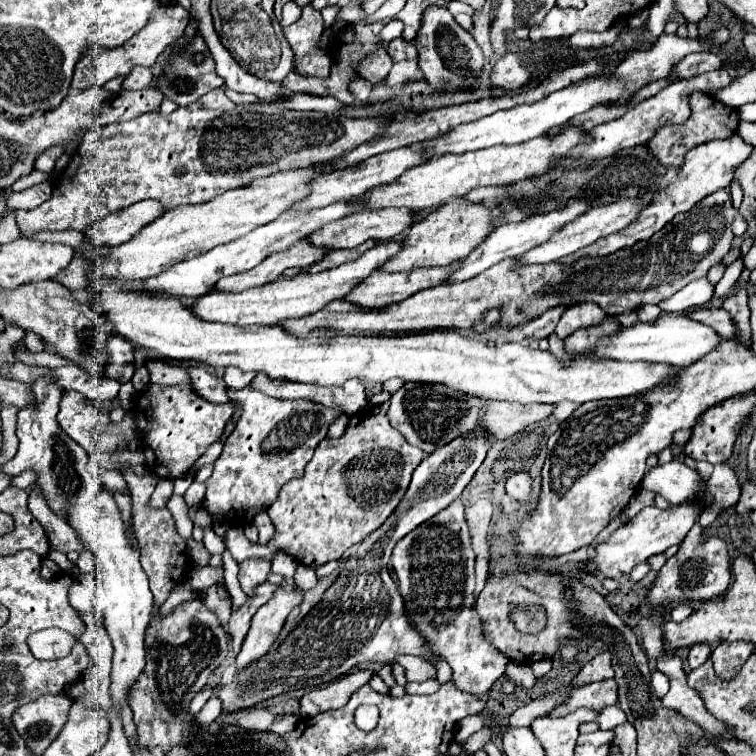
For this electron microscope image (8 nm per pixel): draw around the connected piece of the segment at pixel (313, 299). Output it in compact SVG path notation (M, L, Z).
M385 241L369 251L365 251L359 259L339 265L337 269L327 269L321 273L299 273L295 277L283 277L279 281L267 283L263 287L247 289L241 293L223 293L213 291L203 297L199 297L191 311L203 319L203 321L219 321L219 323L231 323L231 325L277 325L291 317L303 317L307 313L315 313L329 301L341 299L347 295L359 281L363 281L369 273L373 273L377 267L381 267L387 259L391 259L395 253L399 253L403 245L399 241Z

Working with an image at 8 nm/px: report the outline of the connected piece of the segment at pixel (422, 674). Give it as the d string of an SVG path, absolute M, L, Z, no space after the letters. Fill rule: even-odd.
M403 655L403 657L397 657L397 663L407 669L407 681L427 681L427 679L437 677L435 667L427 661L423 661L421 657Z

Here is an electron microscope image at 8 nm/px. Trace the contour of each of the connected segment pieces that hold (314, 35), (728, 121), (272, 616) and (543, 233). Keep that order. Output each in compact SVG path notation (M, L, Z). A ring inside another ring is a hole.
M303 7L303 15L297 23L283 29L293 53L295 53L295 69L303 75L327 77L331 67L331 57L327 53L319 53L317 39L321 37L325 25L323 17L313 7Z
M691 93L689 105L691 105L691 117L685 123L681 123L681 125L665 125L647 143L647 149L651 151L651 155L667 169L679 167L683 163L685 153L689 149L693 149L695 145L701 145L701 143L707 143L707 141L713 141L713 139L731 137L731 133L737 131L737 125L739 125L737 109L723 105L721 101L709 97L707 93Z
M279 585L273 597L257 609L257 613L251 619L251 629L243 641L241 653L237 657L237 669L245 669L251 661L263 657L271 645L277 641L279 631L291 613L293 607L297 607L303 601L303 593L293 585Z
M571 199L565 209L559 209L559 211L547 213L547 215L527 217L527 219L523 219L523 221L519 221L519 223L505 223L505 225L493 229L491 235L489 235L481 245L477 245L477 247L473 249L473 253L469 253L469 255L463 259L461 267L459 267L447 281L443 281L443 283L459 283L459 281L473 279L473 277L477 277L479 273L483 273L485 269L489 269L491 265L507 259L507 257L519 257L519 255L523 255L527 249L533 249L535 245L541 245L543 241L547 241L557 229L561 229L565 223L569 223L569 221L573 221L575 217L579 217L581 213L585 213L589 207L591 207L589 201Z

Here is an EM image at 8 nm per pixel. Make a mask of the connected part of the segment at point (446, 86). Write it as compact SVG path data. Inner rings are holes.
M429 7L423 13L423 25L413 41L419 49L419 67L423 77L435 93L445 95L453 91L471 91L479 87L479 75L483 69L483 51L475 43L473 35L465 31L445 7Z

